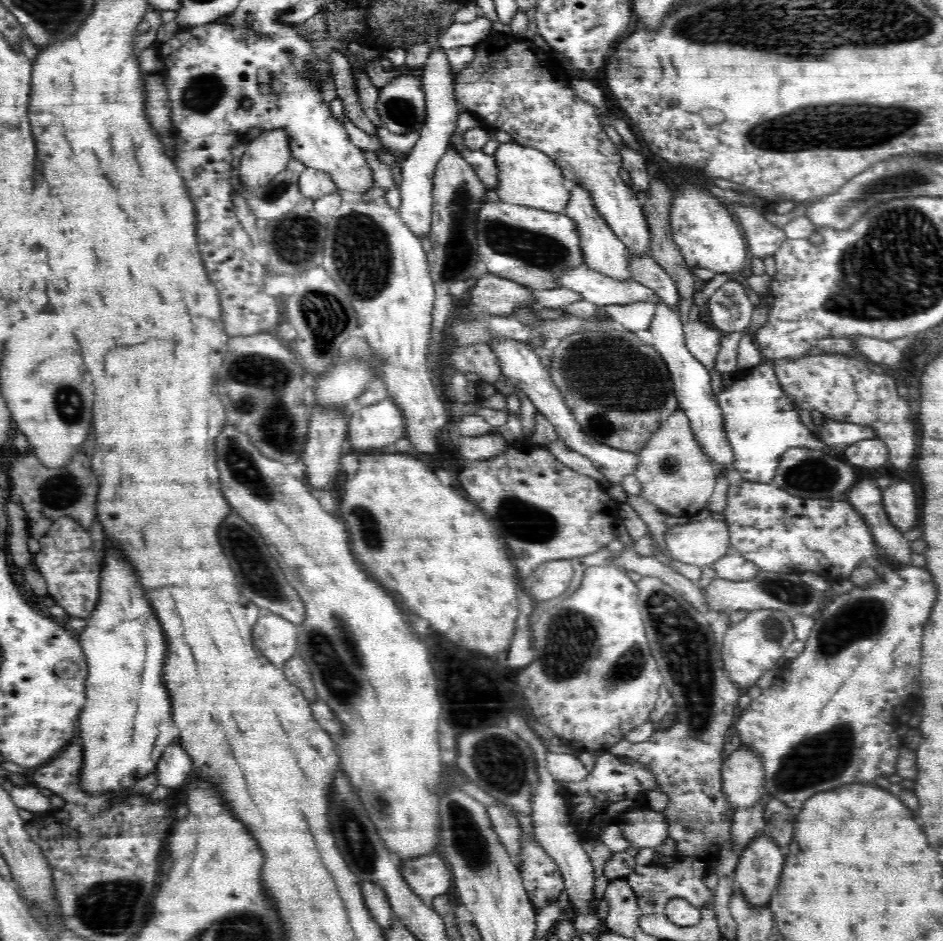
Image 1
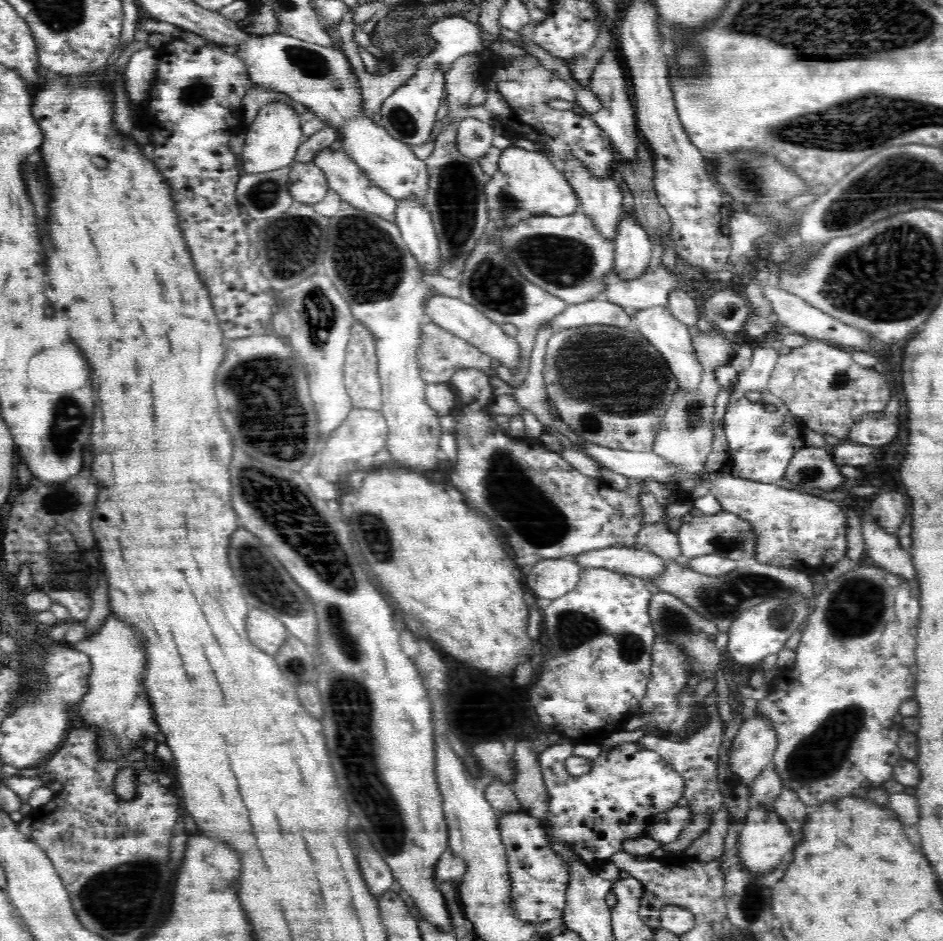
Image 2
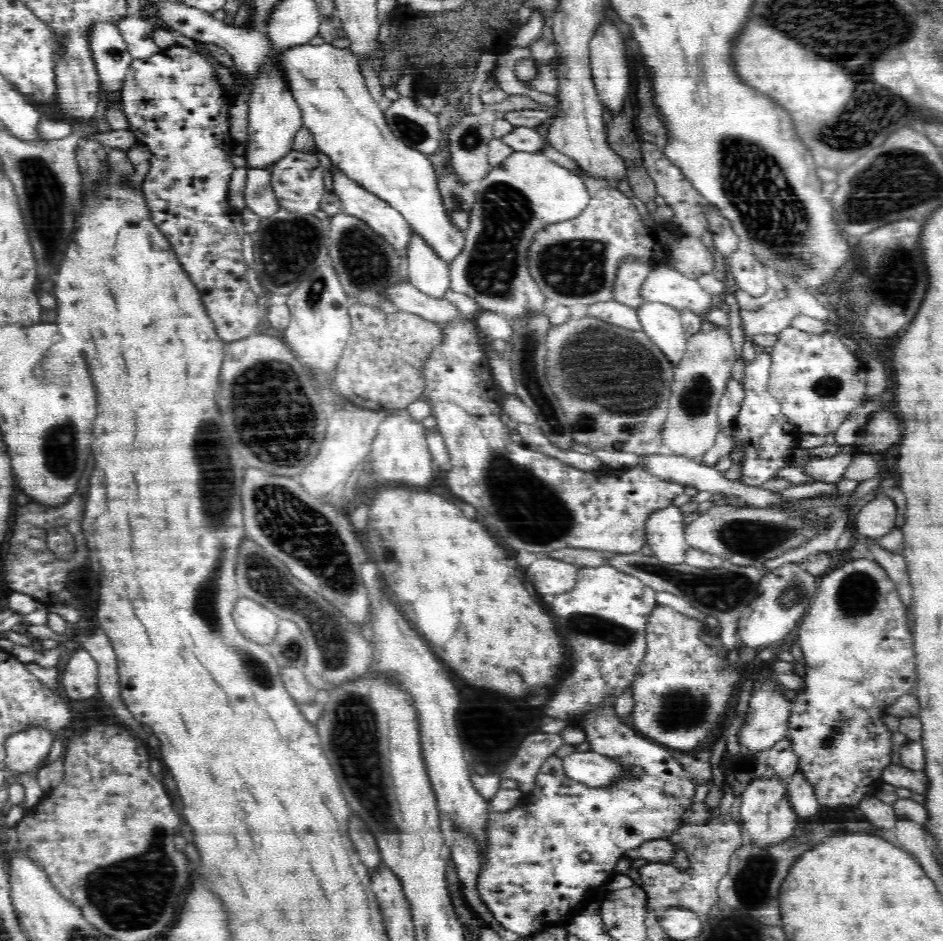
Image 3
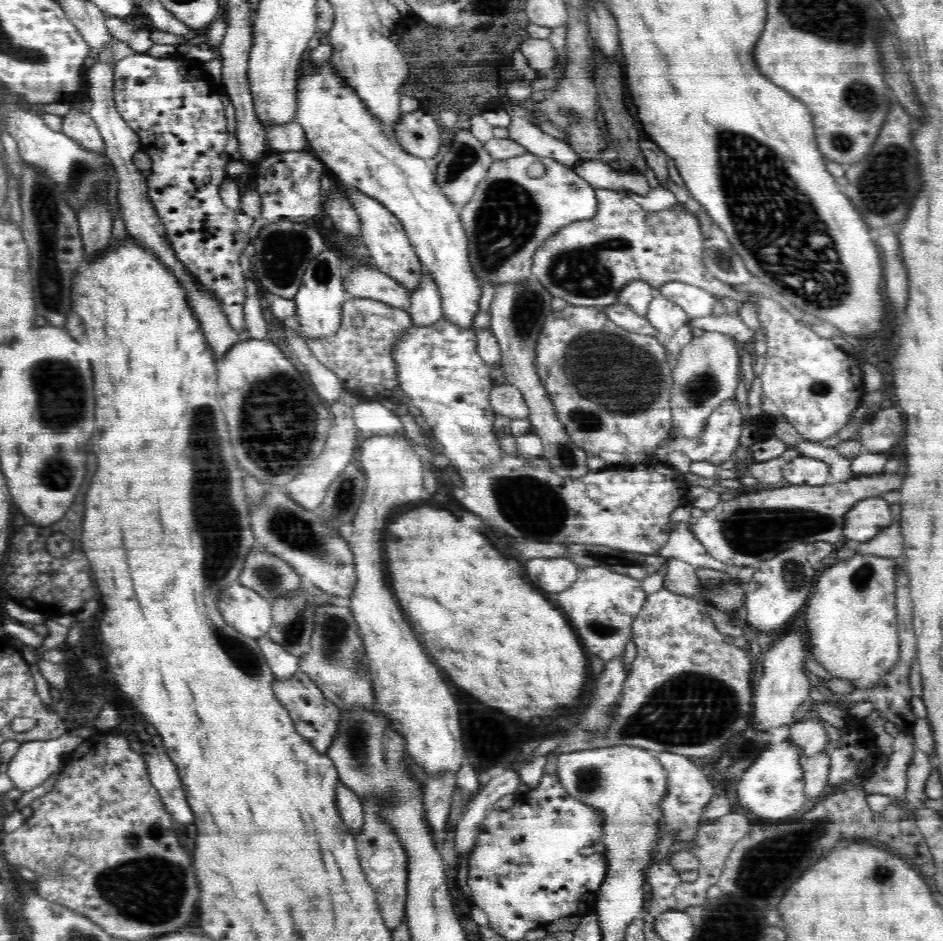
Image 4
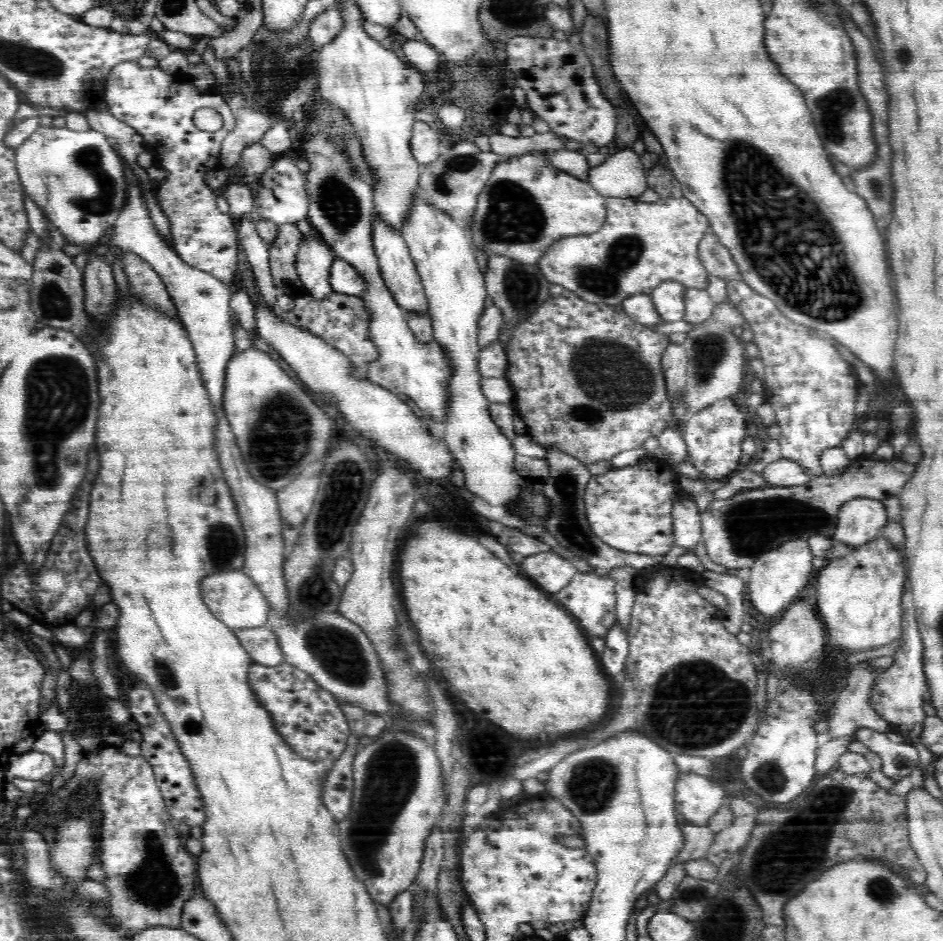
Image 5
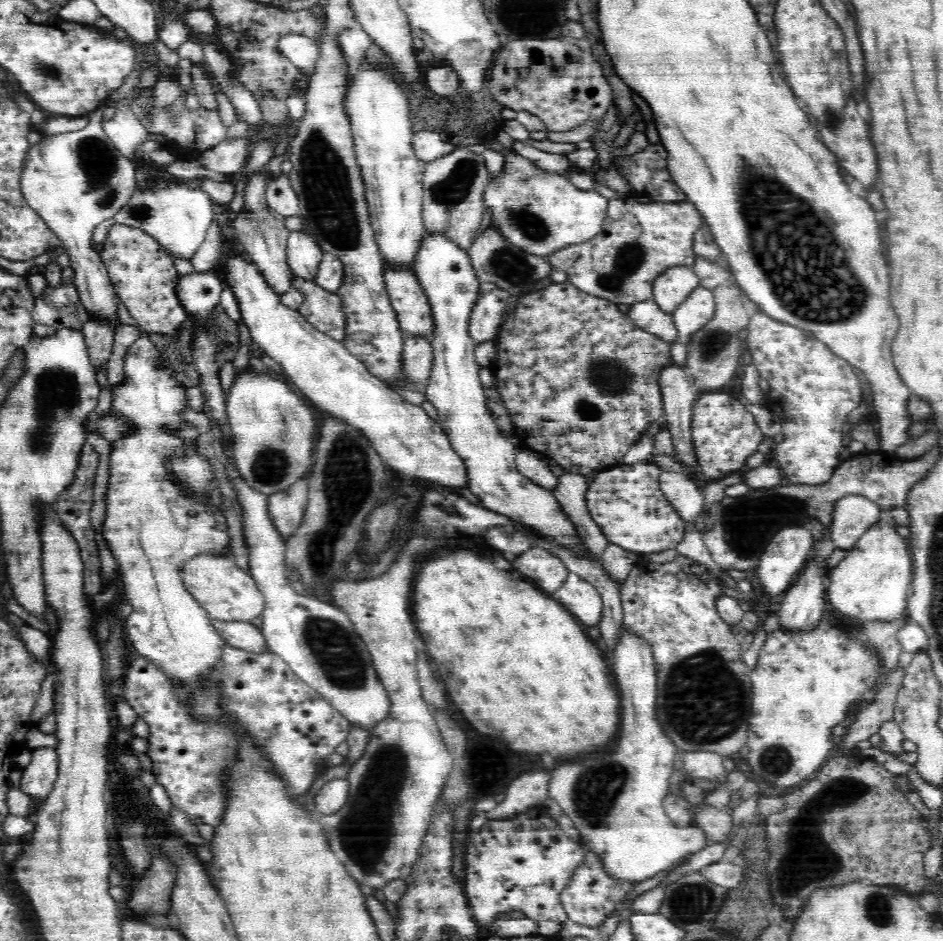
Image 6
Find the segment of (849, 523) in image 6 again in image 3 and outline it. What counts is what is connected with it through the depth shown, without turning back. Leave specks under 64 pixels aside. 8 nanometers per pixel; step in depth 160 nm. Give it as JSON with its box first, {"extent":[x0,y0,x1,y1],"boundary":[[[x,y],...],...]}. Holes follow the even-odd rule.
{"extent":[856,497,896,538],"boundary":[[[877,497],[856,514],[856,530],[860,537],[881,538],[895,528],[896,514],[896,506],[890,498]]]}

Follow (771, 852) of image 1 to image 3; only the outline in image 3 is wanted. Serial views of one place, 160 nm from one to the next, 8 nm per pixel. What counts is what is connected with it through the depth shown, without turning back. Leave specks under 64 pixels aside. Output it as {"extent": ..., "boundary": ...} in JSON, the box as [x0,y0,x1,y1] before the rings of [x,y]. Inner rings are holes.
{"extent":[739,778,800,845],"boundary":[[[760,778],[752,782],[744,794],[739,795],[740,823],[746,831],[748,842],[756,845],[773,845],[786,842],[792,830],[800,824],[796,811],[793,810],[792,801],[788,797],[788,784],[780,782],[780,778]]]}

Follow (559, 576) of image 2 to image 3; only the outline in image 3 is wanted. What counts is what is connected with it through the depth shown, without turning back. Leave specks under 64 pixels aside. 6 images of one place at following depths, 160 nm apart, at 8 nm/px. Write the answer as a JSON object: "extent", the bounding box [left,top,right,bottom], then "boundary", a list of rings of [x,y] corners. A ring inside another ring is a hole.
{"extent":[526,556,580,597],"boundary":[[[545,556],[536,560],[526,570],[526,578],[544,596],[553,597],[572,590],[578,582],[580,568],[575,565]]]}

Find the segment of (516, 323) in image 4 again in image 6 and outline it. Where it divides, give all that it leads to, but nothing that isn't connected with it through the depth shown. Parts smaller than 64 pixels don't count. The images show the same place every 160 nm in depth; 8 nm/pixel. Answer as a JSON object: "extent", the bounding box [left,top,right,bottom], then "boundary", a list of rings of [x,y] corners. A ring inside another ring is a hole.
{"extent":[467,222,608,559],"boundary":[[[492,222],[490,226],[467,248],[472,267],[480,282],[492,282],[495,288],[505,290],[509,296],[522,299],[523,295],[538,290],[538,282],[553,271],[551,264],[536,254],[530,254],[519,246],[510,244]],[[564,471],[557,479],[558,484],[552,492],[558,500],[558,505],[577,526],[578,532],[581,532],[581,536],[585,538],[584,543],[592,551],[592,555],[600,559],[600,554],[604,554],[608,546],[608,540],[589,514],[586,498],[589,483],[586,475]]]}

